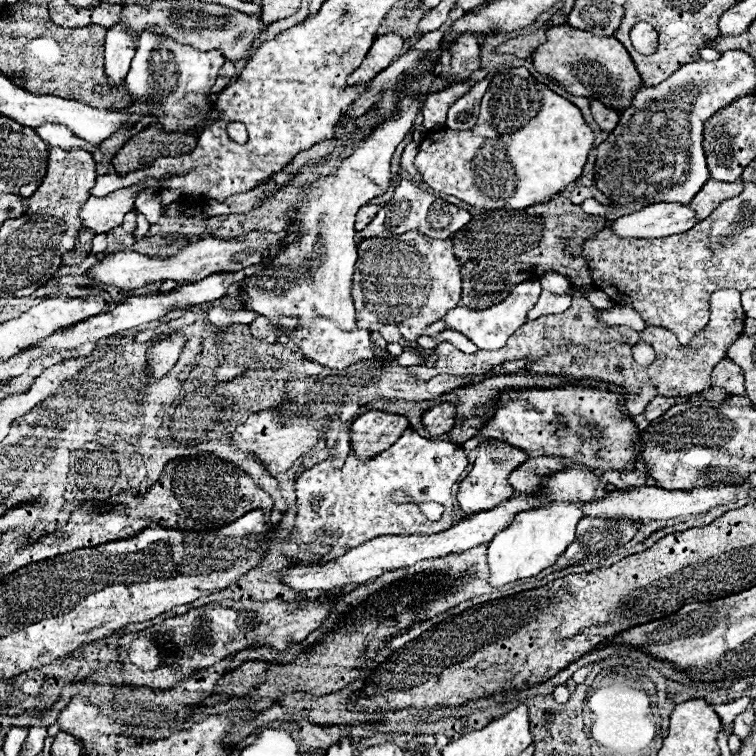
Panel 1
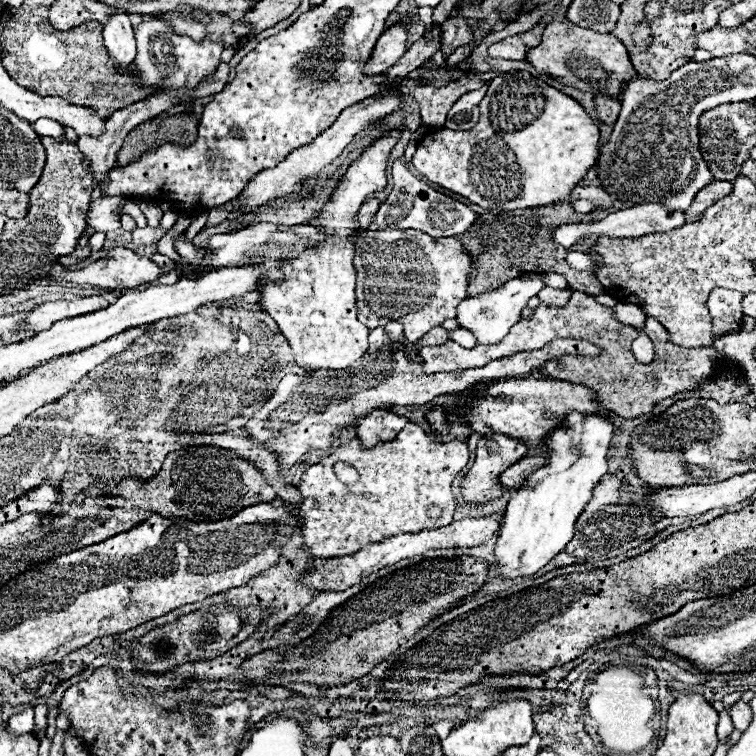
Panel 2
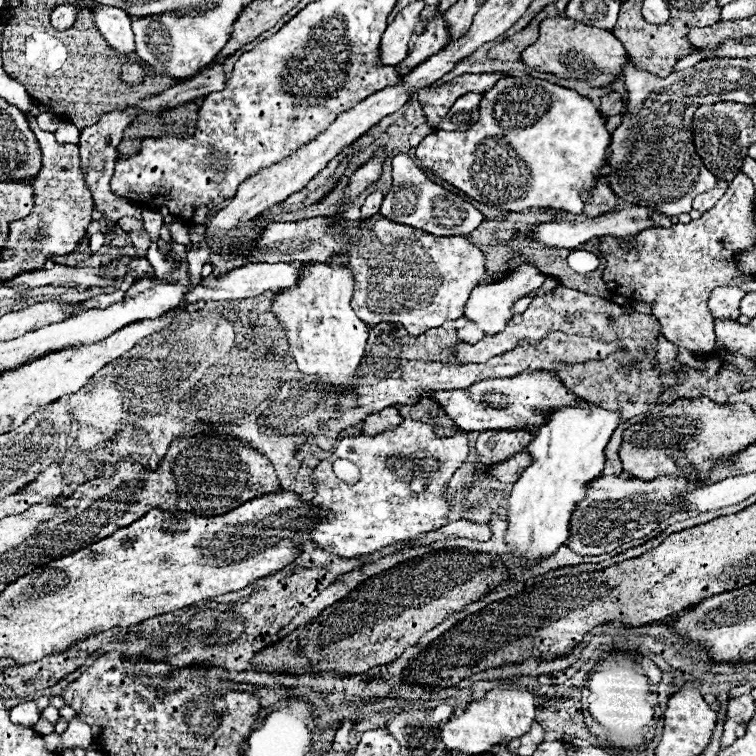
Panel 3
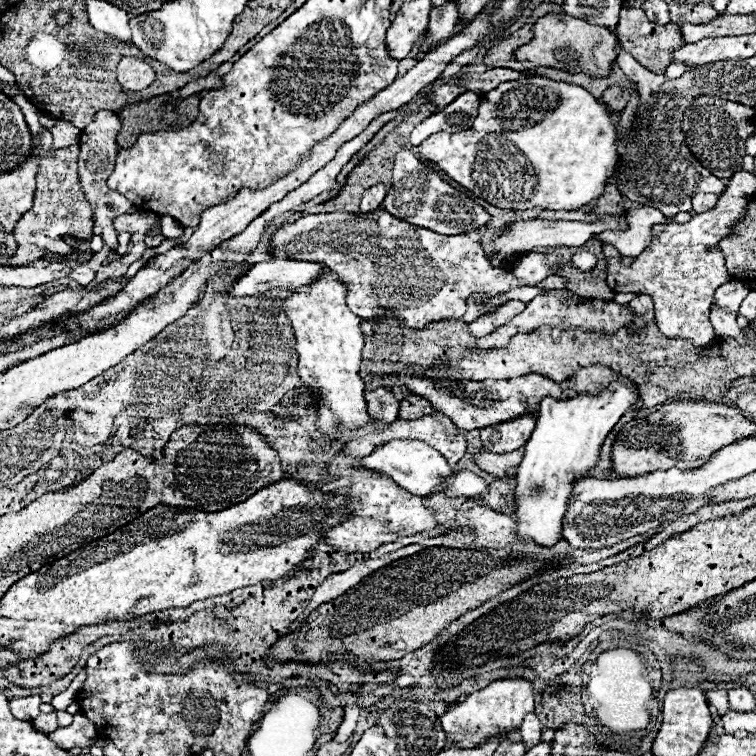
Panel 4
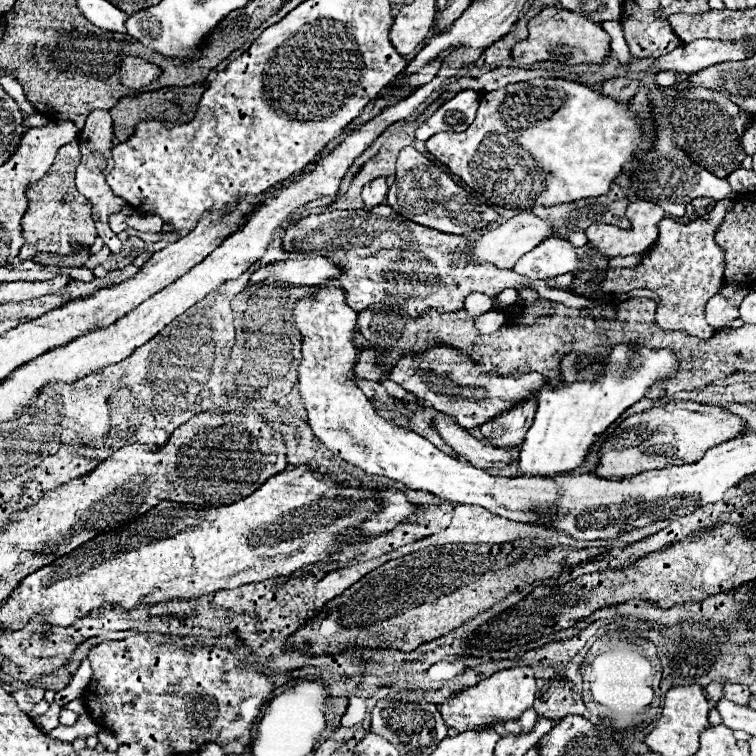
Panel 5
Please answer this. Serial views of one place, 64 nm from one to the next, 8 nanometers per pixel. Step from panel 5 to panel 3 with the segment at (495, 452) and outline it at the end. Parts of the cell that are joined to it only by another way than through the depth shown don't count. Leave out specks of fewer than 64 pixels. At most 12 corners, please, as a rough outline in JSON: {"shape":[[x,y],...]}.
{"shape":[[528,452],[494,466],[490,474],[504,484],[514,484],[530,464]]}

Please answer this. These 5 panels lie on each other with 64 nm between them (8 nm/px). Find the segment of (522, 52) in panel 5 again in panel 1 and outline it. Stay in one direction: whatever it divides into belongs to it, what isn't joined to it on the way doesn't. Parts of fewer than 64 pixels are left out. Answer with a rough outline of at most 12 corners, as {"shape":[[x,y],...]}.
{"shape":[[568,24],[532,54],[542,76],[616,112],[644,84],[622,42]]}

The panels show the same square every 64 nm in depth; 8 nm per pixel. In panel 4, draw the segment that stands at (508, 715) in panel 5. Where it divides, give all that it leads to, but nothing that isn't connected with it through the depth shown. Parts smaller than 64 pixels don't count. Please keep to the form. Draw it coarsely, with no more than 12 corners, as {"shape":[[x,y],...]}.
{"shape":[[496,680],[440,718],[472,748],[522,728],[532,682]]}

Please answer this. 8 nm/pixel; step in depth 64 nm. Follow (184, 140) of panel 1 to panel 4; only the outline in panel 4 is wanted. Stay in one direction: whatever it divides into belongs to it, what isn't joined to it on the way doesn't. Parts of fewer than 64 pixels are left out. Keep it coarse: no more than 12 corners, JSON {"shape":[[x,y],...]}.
{"shape":[[166,94],[124,106],[118,146],[142,132],[178,130],[198,116],[200,96]]}

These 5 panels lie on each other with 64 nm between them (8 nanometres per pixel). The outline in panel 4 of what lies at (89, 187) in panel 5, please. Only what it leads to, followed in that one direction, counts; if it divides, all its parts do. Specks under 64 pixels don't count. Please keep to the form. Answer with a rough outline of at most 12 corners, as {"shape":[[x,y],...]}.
{"shape":[[100,110],[80,134],[80,184],[116,248],[114,218],[138,212],[106,186],[120,118]]}

